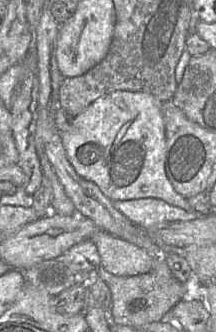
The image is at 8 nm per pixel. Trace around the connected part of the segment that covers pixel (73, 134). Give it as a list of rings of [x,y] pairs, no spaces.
[[[126,90],[111,92],[96,99],[75,116],[71,128],[61,133],[61,139],[66,156],[76,173],[95,183],[111,201],[157,198],[185,211],[192,211],[188,199],[175,191],[166,174],[167,145],[162,103],[150,93]]]

